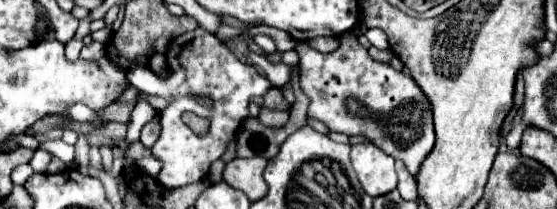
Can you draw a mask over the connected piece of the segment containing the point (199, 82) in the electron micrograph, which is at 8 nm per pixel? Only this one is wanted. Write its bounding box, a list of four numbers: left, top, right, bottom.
[128,29,272,187]

